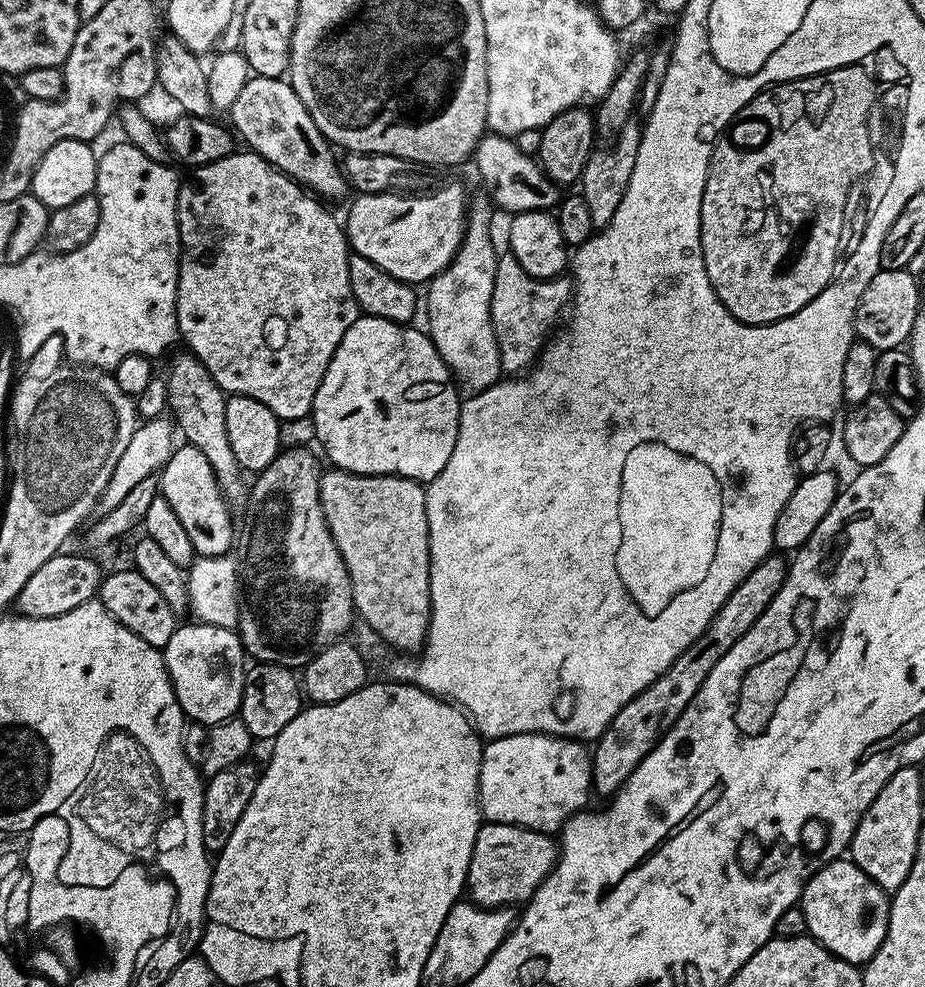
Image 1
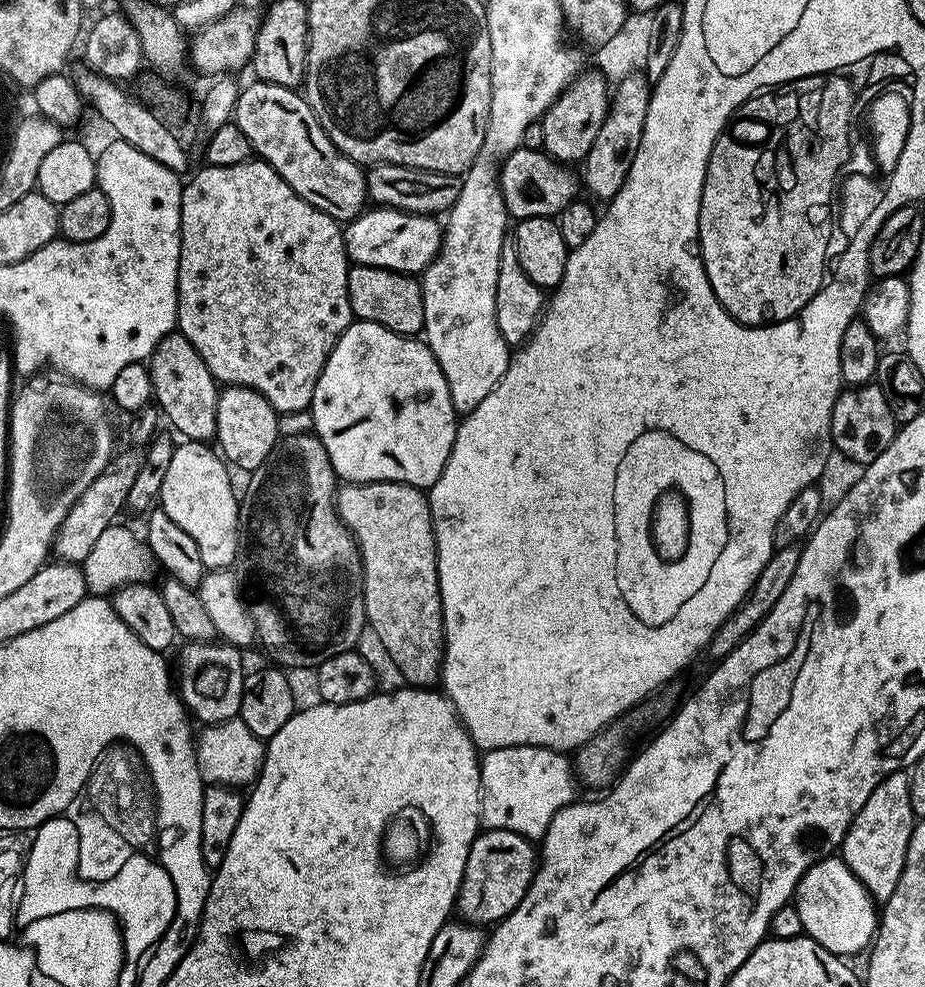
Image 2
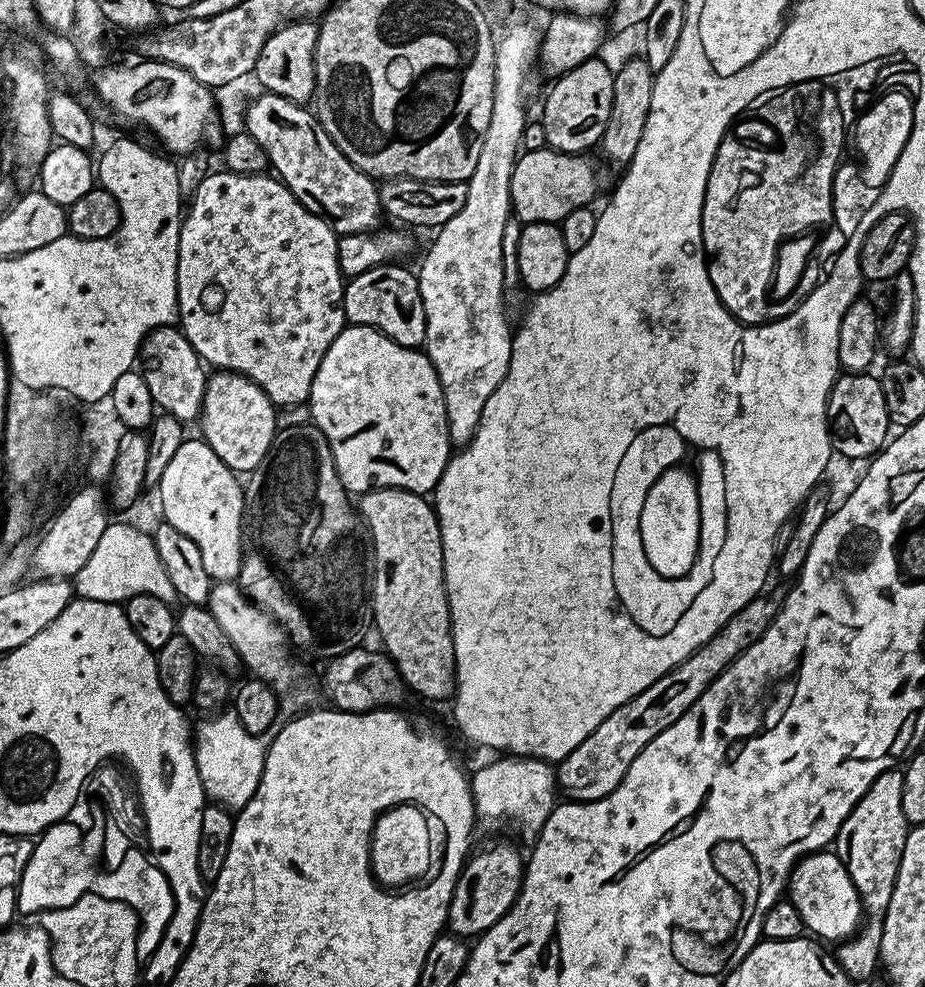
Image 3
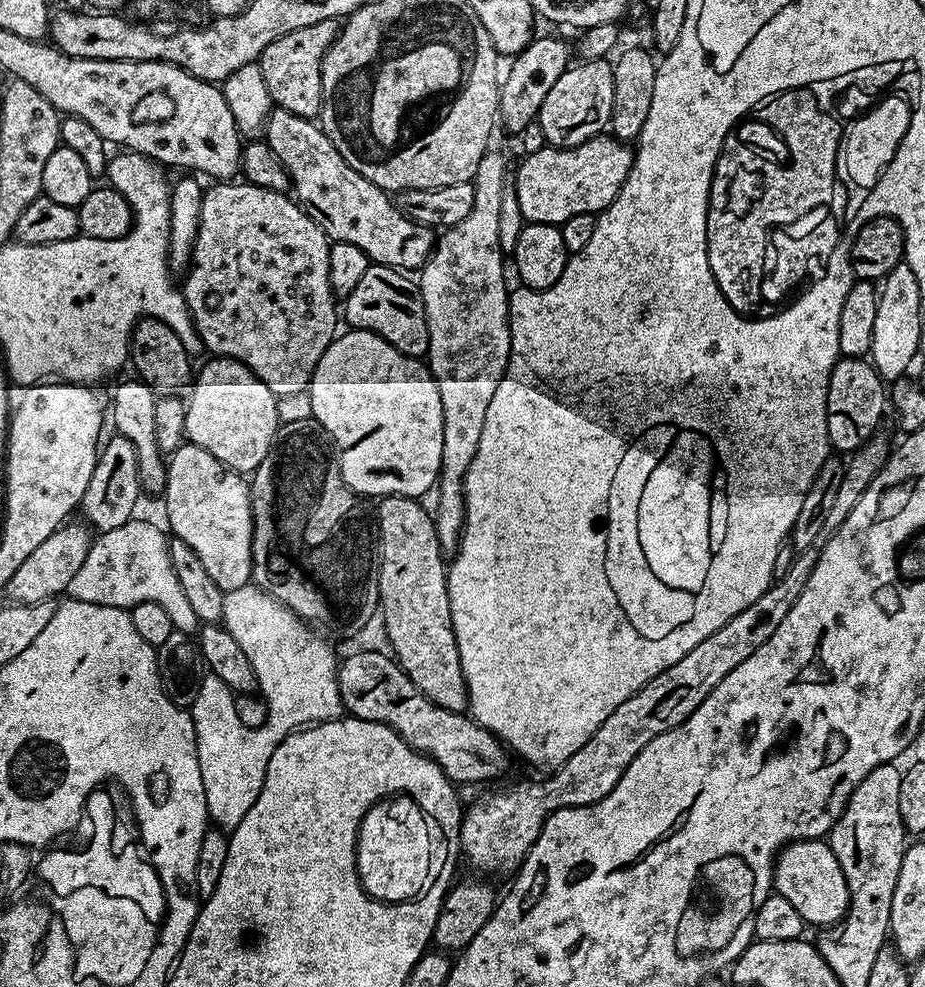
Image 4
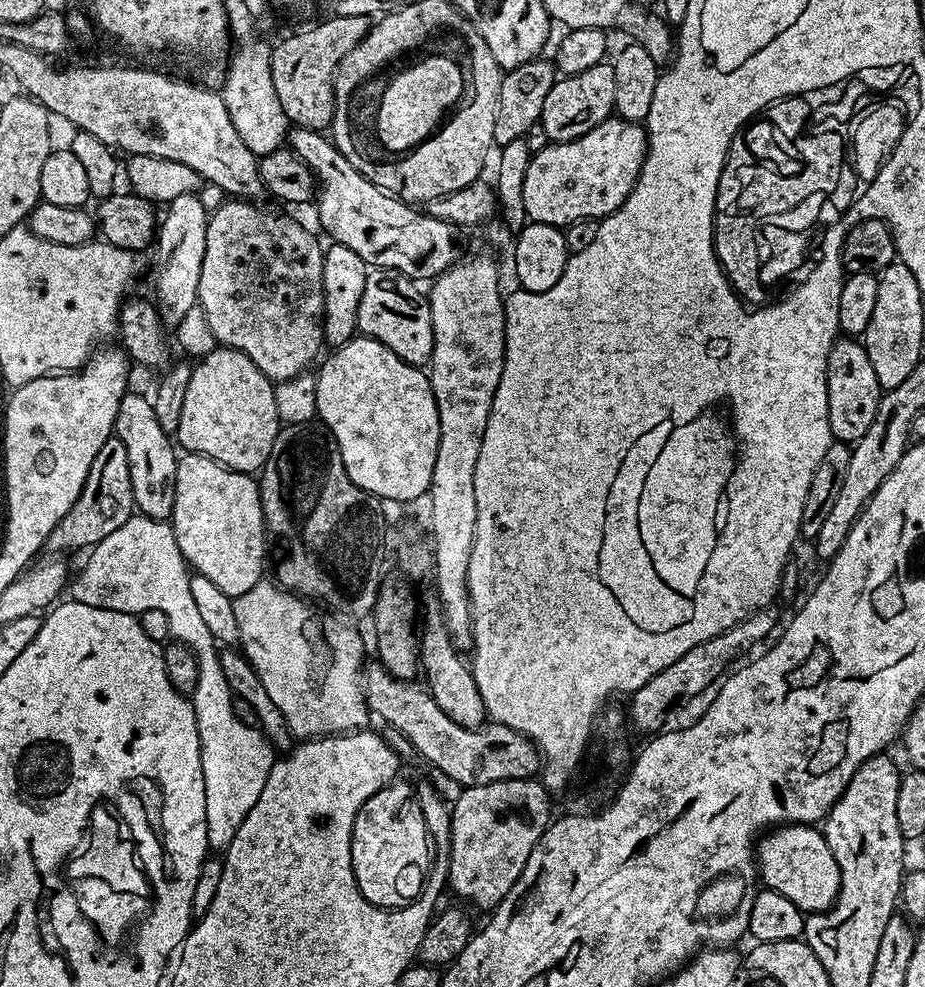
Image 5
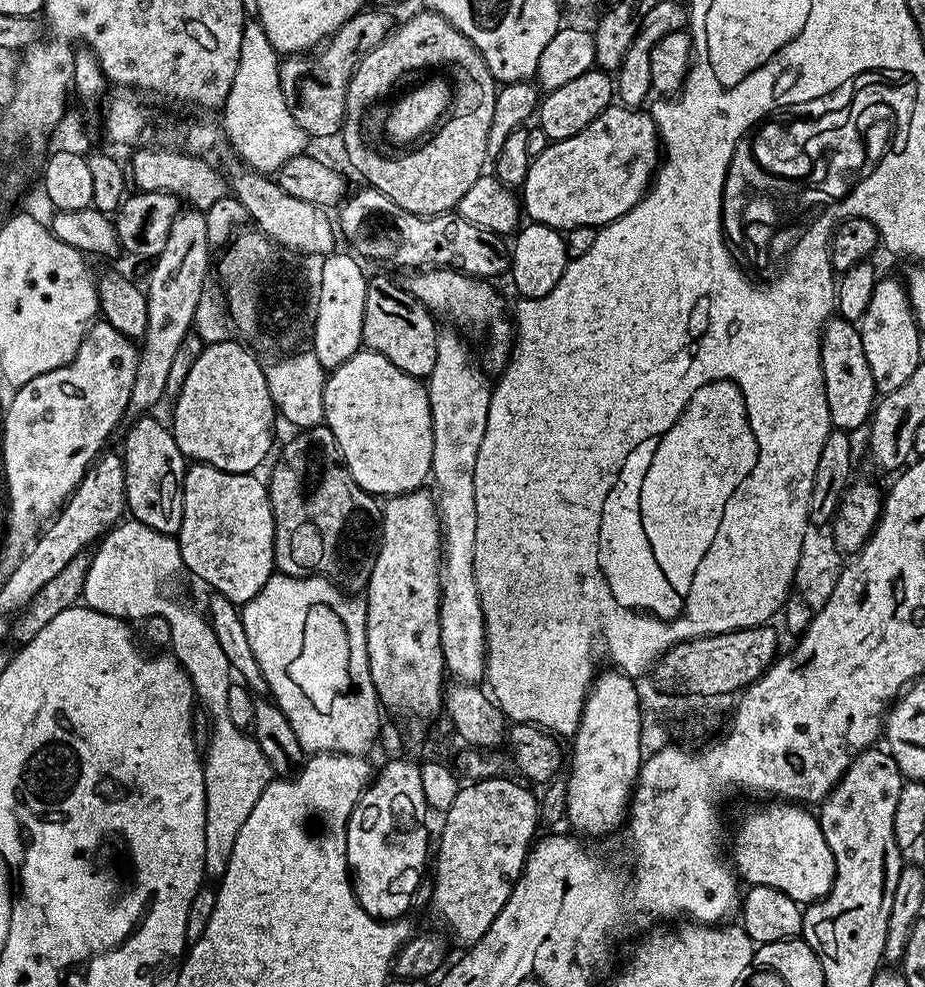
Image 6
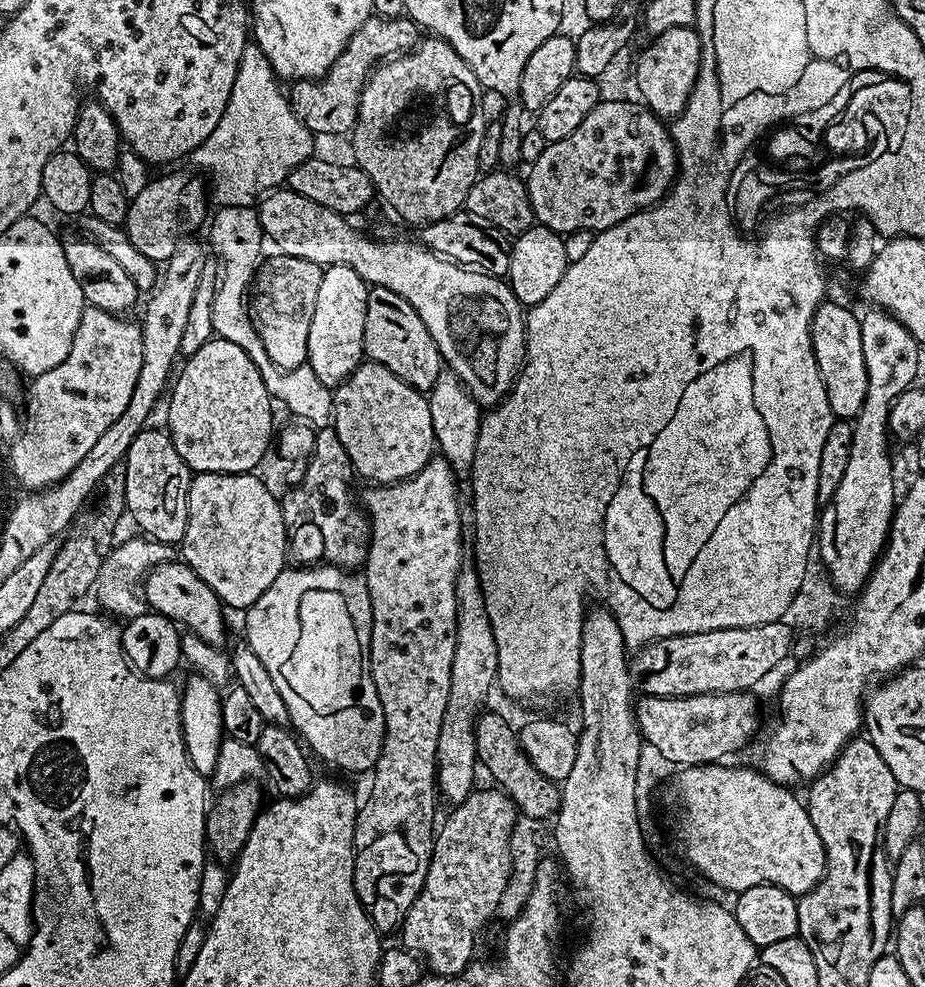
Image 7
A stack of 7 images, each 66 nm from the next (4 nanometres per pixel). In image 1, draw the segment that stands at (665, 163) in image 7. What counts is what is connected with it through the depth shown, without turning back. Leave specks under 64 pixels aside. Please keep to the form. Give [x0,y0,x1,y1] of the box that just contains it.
[474,134,562,212]

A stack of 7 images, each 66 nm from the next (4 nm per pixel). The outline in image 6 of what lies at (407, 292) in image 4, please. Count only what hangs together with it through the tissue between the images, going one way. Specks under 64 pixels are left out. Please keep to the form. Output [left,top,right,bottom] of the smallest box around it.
[362,276,438,378]

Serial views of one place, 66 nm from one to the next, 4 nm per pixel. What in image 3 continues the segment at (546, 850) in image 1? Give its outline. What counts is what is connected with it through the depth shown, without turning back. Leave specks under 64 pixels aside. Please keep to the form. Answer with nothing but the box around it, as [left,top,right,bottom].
[447,844,525,938]

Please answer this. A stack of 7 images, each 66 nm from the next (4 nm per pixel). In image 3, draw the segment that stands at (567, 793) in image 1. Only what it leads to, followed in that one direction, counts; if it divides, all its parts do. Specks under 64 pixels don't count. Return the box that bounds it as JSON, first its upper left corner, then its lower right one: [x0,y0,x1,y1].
[470,755,558,838]

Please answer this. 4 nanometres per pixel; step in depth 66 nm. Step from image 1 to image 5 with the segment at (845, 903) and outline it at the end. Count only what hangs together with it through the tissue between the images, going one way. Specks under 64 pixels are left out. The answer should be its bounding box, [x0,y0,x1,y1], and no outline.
[754,824,840,912]

